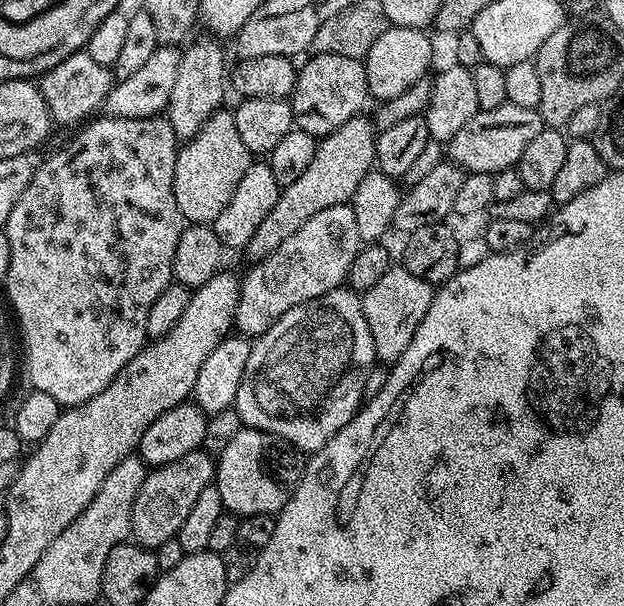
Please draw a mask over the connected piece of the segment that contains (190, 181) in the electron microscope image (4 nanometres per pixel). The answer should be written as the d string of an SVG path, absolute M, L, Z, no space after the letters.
M217 111L176 150L174 199L185 222L194 225L211 225L218 215L222 215L226 203L230 203L230 195L234 195L242 175L246 175L254 160L254 154L238 135L235 112L224 112Z

